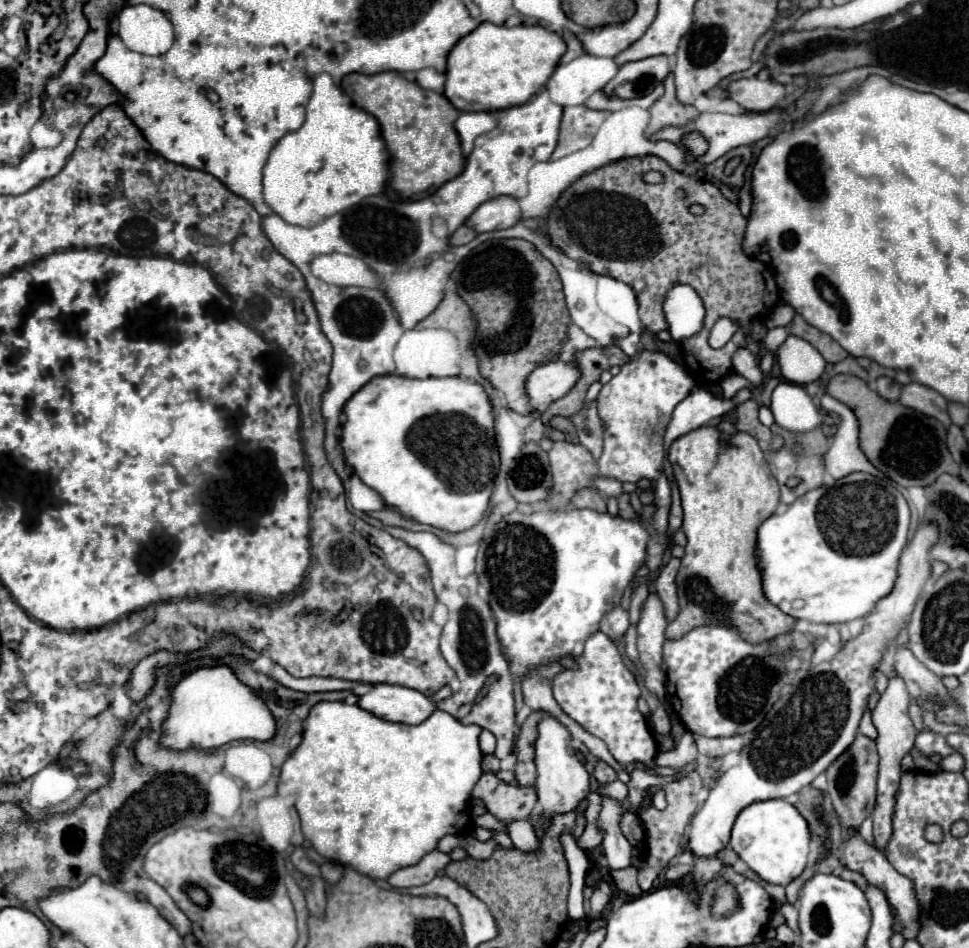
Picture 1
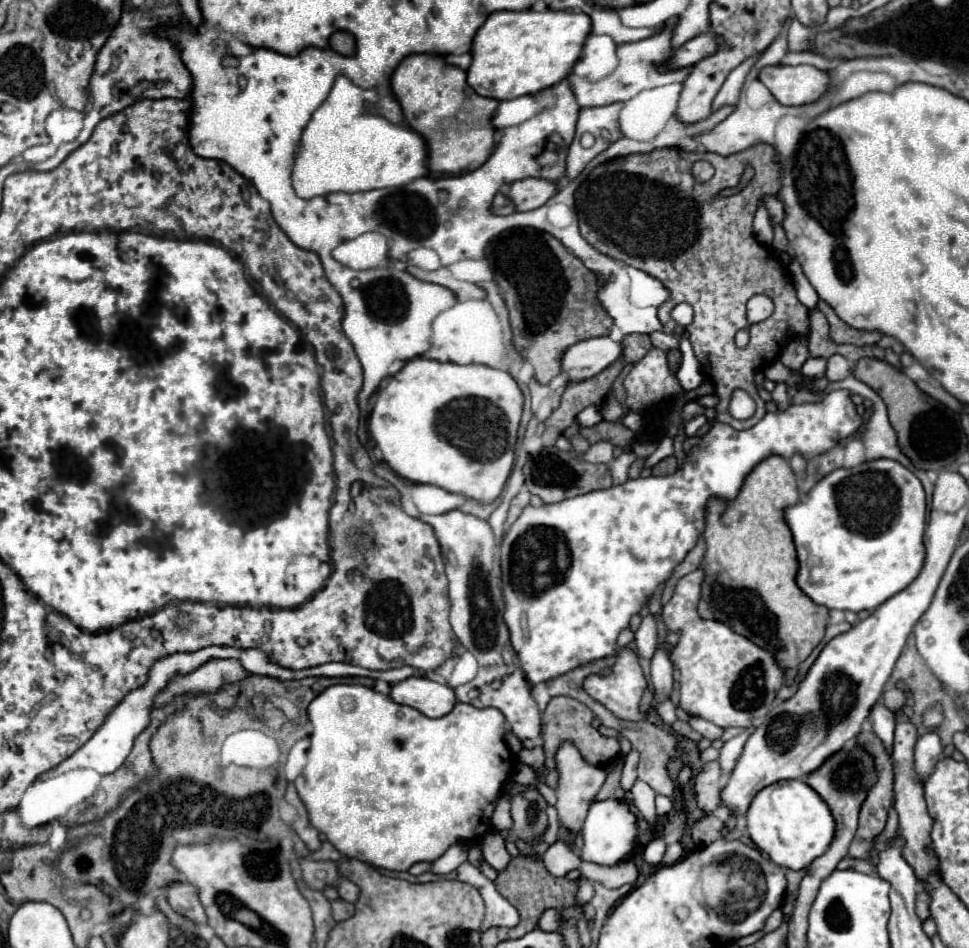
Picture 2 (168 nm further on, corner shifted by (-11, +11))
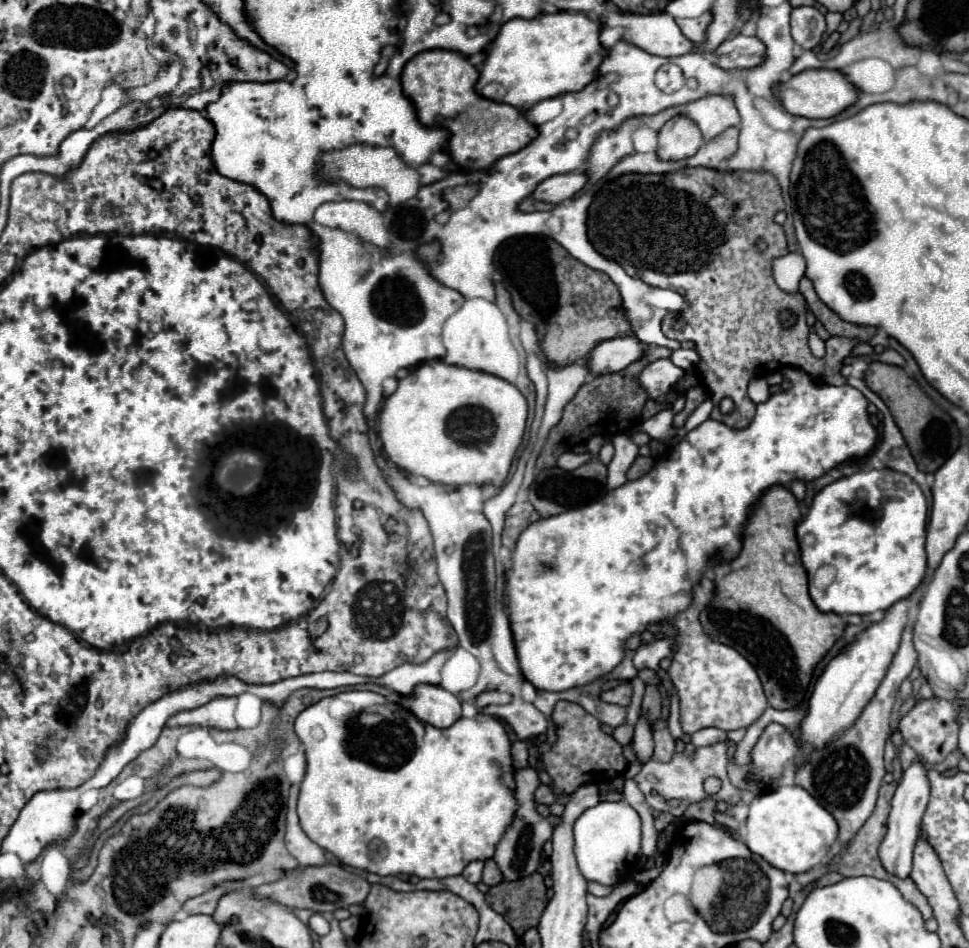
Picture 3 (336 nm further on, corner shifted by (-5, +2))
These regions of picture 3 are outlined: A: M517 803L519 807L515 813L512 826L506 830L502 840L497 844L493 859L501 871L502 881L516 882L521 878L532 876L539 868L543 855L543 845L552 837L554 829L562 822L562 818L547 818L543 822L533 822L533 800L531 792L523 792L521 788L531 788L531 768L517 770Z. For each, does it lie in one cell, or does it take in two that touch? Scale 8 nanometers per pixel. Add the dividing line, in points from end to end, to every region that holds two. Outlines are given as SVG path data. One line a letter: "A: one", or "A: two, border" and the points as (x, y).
A: one

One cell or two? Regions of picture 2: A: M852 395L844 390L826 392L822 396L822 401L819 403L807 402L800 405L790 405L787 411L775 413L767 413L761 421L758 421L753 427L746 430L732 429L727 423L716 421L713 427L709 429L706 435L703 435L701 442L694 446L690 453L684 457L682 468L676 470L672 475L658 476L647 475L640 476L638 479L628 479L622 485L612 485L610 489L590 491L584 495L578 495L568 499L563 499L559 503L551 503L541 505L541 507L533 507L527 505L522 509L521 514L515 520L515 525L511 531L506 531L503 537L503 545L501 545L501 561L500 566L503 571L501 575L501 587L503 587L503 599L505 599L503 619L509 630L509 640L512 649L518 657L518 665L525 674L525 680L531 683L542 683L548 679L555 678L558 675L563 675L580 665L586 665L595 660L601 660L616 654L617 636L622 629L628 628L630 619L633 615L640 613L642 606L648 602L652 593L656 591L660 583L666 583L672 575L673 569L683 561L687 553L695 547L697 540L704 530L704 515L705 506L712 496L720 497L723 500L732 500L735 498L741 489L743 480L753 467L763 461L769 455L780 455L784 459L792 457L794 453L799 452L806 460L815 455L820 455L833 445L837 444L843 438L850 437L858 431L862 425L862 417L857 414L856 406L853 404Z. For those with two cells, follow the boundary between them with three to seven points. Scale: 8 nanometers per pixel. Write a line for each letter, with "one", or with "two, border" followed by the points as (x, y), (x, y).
A: one

